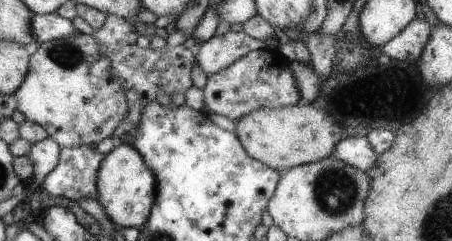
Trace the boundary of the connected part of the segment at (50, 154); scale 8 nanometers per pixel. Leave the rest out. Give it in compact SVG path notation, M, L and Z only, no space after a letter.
M45 138L32 143L29 153L26 154L34 167L32 184L39 187L44 182L46 175L58 165L60 151L62 148L54 142L54 139Z

